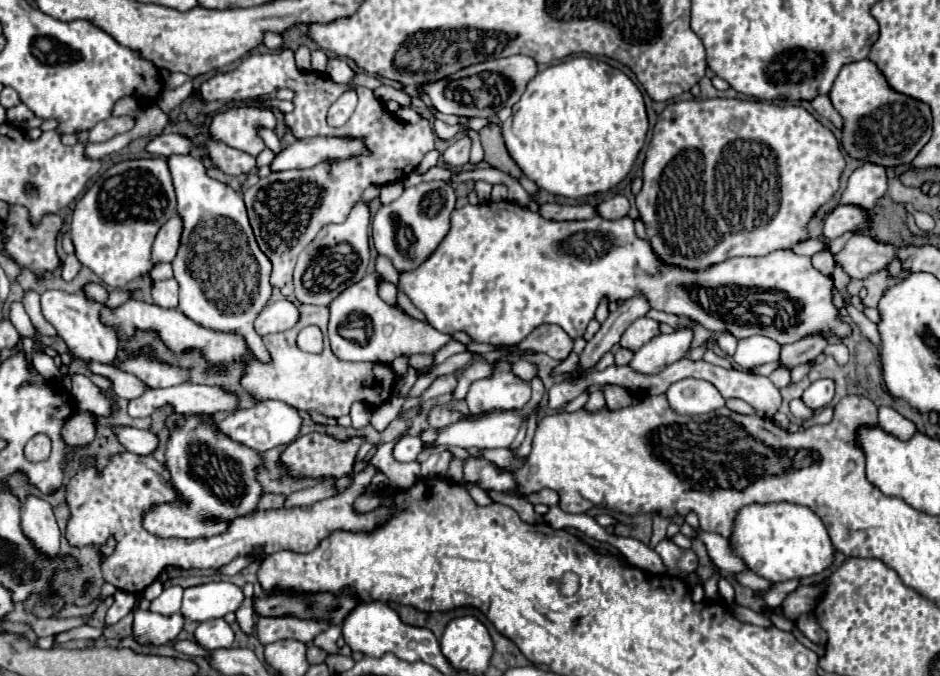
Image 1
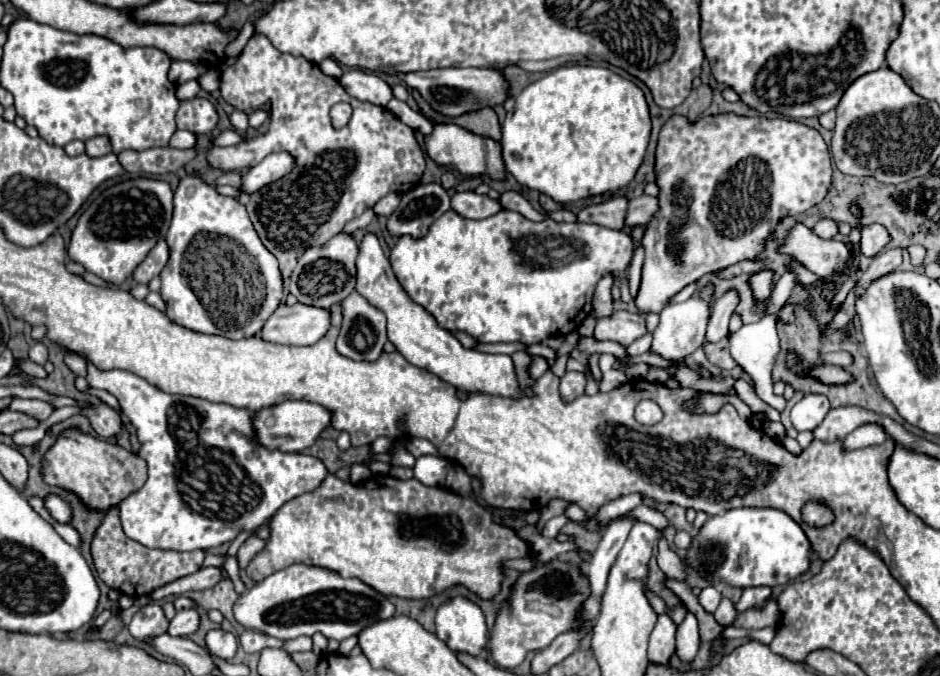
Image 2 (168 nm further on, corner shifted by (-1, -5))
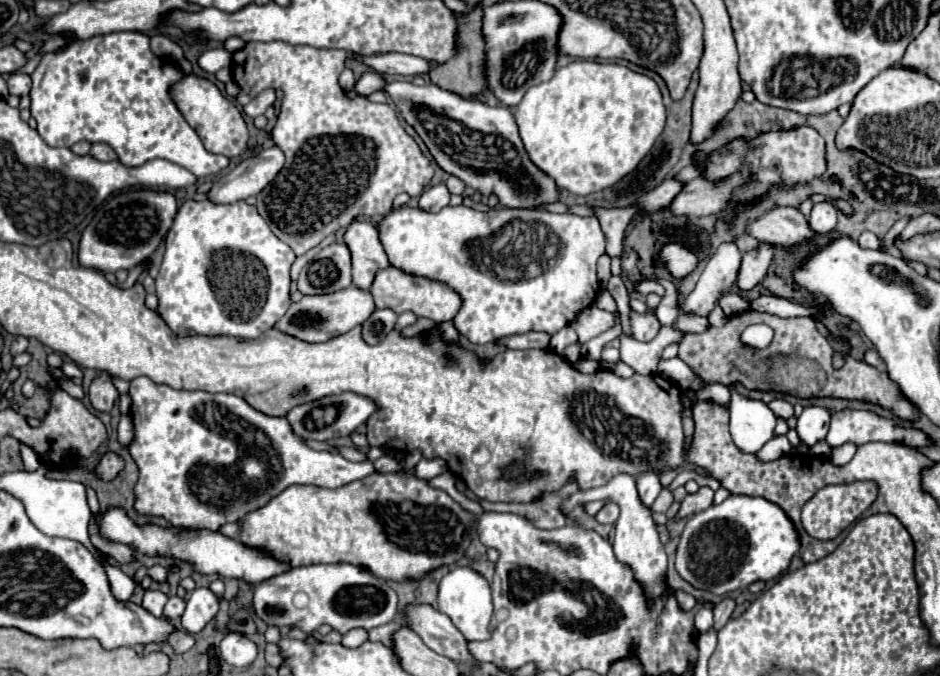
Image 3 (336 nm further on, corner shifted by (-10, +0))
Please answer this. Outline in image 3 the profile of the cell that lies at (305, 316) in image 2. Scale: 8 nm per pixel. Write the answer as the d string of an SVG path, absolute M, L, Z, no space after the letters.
M350 285L342 291L334 291L328 295L302 297L298 303L290 305L286 315L276 323L276 327L282 333L292 335L296 339L302 339L308 343L322 343L322 341L332 339L334 335L342 335L342 333L350 331L356 325L362 325L370 317L370 311L374 311L374 309L376 307L374 307L372 295L368 291L358 291L358 287Z

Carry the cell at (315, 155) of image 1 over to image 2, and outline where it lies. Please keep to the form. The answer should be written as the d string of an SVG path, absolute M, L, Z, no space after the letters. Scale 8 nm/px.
M275 152L263 158L259 164L251 166L241 174L241 186L239 192L253 194L259 188L283 178L293 168L293 156L287 152Z

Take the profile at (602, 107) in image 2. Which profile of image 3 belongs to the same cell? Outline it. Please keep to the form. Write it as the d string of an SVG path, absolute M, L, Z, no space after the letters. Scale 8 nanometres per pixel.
M572 61L566 67L556 69L550 81L530 87L514 117L530 161L550 175L560 189L574 195L590 195L612 187L636 169L664 130L666 108L658 85L646 75L634 73L616 63Z

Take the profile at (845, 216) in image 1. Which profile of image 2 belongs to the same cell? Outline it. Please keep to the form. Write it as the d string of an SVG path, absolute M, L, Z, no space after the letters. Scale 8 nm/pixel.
M821 218L821 220L813 226L813 232L815 232L817 236L821 236L821 238L833 238L839 230L837 230L837 224L835 224L833 220Z

